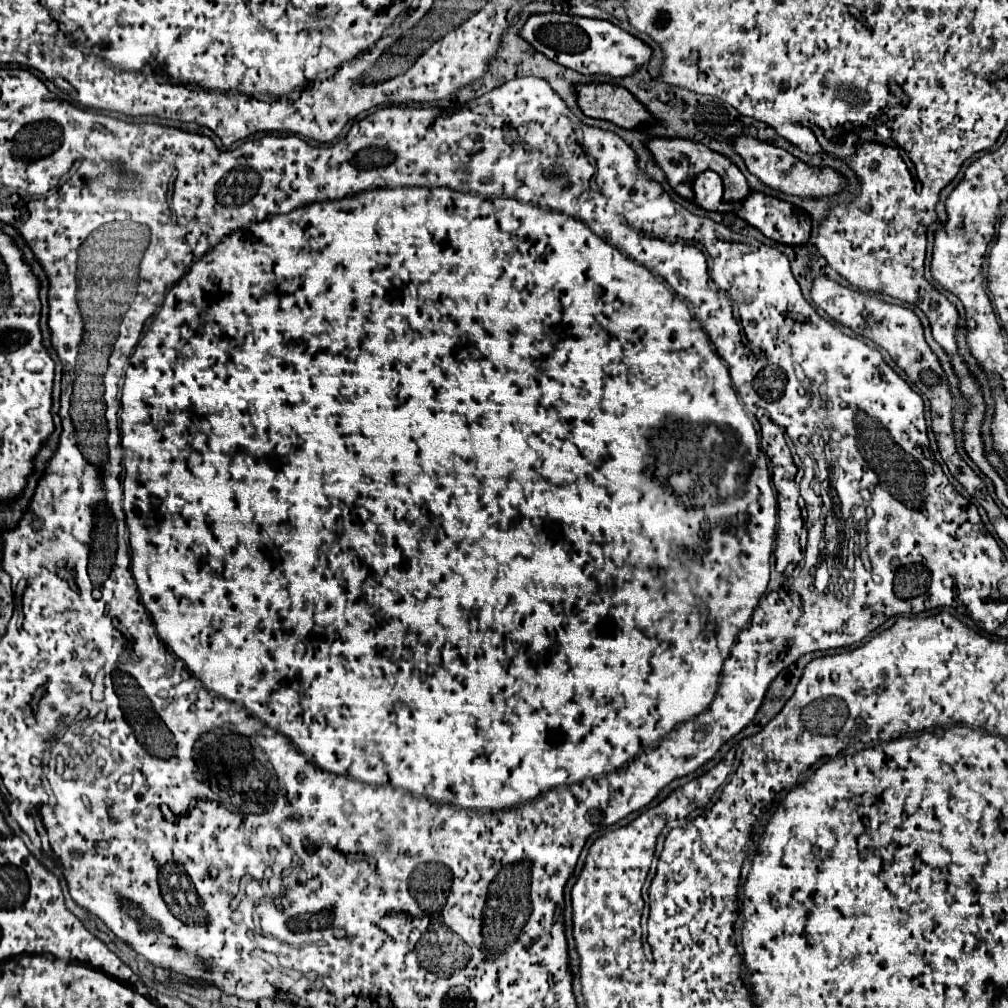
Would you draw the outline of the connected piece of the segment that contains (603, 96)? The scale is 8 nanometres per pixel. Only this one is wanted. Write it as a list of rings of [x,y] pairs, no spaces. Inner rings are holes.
[[[582,84],[576,90],[580,110],[590,118],[614,122],[620,128],[648,128],[654,126],[650,112],[632,98],[632,94],[614,84]]]

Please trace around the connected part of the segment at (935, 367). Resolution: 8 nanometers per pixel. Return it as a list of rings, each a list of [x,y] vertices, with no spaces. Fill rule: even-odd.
[[[818,276],[812,280],[810,296],[812,296],[814,304],[818,308],[822,308],[834,322],[852,328],[856,334],[858,334],[858,330],[862,330],[866,334],[864,338],[880,344],[890,354],[890,358],[896,362],[896,366],[902,368],[906,372],[906,376],[910,378],[910,382],[916,384],[916,388],[928,398],[930,414],[932,414],[932,432],[936,436],[938,450],[940,450],[942,460],[946,462],[950,474],[966,488],[966,492],[970,496],[974,496],[976,492],[986,492],[984,482],[972,472],[972,468],[956,452],[954,432],[952,432],[952,396],[948,390],[948,380],[946,380],[944,370],[940,368],[938,358],[934,356],[934,352],[930,350],[930,346],[924,340],[924,330],[922,330],[920,318],[910,308],[904,308],[898,304],[888,304],[874,296],[866,296],[858,290],[846,288],[824,276]]]

